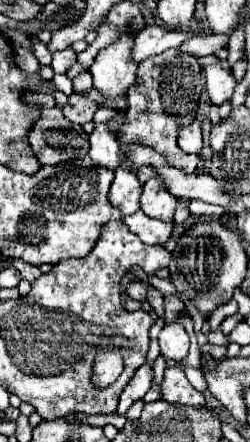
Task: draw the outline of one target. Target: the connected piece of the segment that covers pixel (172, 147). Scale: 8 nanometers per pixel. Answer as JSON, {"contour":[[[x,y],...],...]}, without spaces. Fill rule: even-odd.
{"contour":[[[168,49],[156,59],[144,59],[138,65],[138,77],[132,91],[128,91],[128,109],[124,111],[124,123],[120,125],[116,137],[122,149],[130,145],[152,147],[160,153],[170,167],[176,167],[184,173],[194,173],[198,165],[198,155],[188,155],[178,147],[178,133],[182,125],[188,125],[196,119],[198,99],[204,87],[202,67],[196,57],[184,55],[178,49]],[[150,103],[162,103],[160,107],[152,107]]]}

